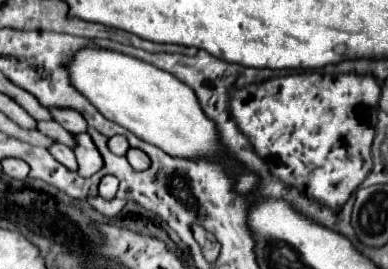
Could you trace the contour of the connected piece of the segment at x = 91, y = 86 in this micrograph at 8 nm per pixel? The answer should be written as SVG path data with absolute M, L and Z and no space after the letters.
M82 48L70 62L70 80L108 120L128 128L138 138L162 148L174 158L214 160L234 178L234 192L242 196L258 192L260 174L248 170L226 150L220 142L216 122L204 114L194 90L166 70L122 52Z

